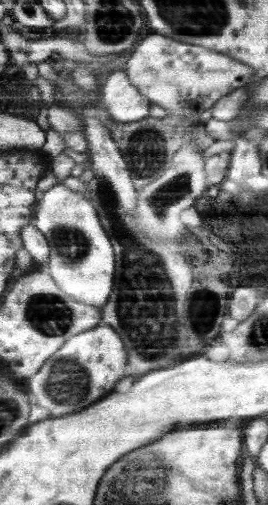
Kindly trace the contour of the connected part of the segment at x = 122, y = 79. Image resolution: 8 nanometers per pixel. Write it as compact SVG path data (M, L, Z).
M126 70L110 74L102 85L102 98L103 107L123 123L146 120L150 117L150 105L154 103L134 85Z

